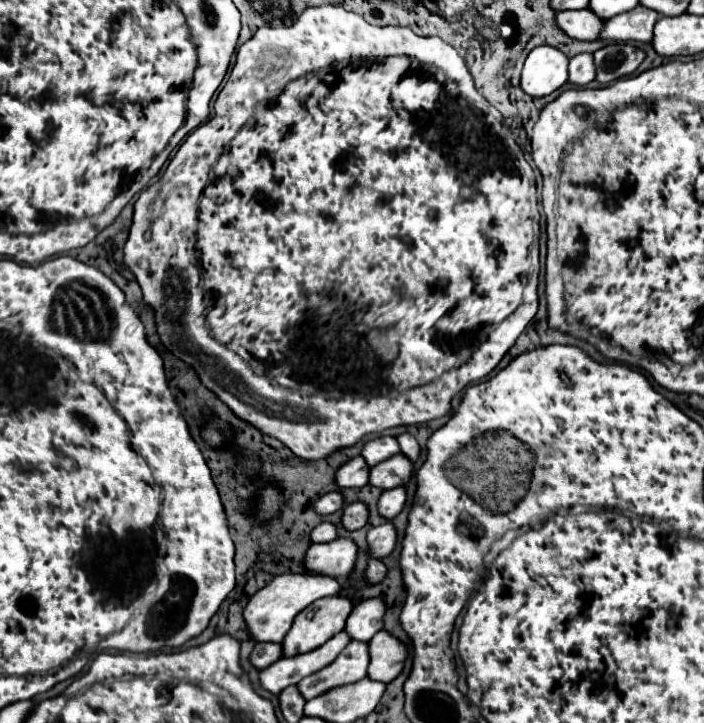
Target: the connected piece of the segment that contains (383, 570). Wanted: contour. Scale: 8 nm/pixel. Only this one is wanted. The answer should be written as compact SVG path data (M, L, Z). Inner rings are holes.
M369 559L367 563L367 571L365 577L369 583L379 583L383 579L383 575L387 575L387 567L381 559Z

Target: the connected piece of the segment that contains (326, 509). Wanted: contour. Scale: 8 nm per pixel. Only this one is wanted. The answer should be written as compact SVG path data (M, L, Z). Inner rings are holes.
M331 491L331 493L325 493L317 503L315 503L315 511L321 513L321 515L329 515L329 513L335 513L337 509L343 509L345 507L345 497L341 491Z

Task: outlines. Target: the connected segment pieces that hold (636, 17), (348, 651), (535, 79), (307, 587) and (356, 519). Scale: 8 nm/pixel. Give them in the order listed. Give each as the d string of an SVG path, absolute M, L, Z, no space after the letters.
M637 5L637 9L621 13L619 17L611 17L611 21L607 21L605 29L601 31L601 39L649 43L653 37L653 27L657 19L659 19L659 13L643 5Z
M351 641L331 665L305 677L299 683L299 691L305 699L313 699L337 685L355 683L367 675L367 661L371 661L367 641Z
M541 45L527 55L521 75L521 87L533 97L545 97L567 83L567 79L569 57L551 45Z
M283 573L277 575L271 583L267 583L263 589L259 589L247 603L243 617L247 621L247 627L255 641L273 641L281 643L287 635L287 631L293 625L293 619L307 609L313 601L329 595L339 595L343 591L343 585L327 575L309 575L309 573Z
M355 501L355 503L349 503L345 509L343 509L343 527L347 531L355 531L355 529L361 529L369 519L369 507L367 503L363 501Z

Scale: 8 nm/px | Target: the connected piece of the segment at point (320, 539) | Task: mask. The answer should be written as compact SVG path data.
M329 521L317 525L313 531L311 531L311 541L313 543L327 543L327 541L333 541L337 537L337 527Z

